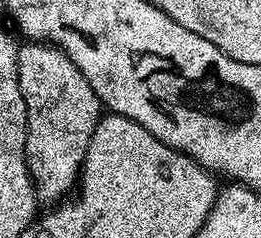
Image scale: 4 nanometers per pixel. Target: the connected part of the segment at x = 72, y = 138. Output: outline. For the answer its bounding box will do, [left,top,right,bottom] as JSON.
[19,41,102,203]

